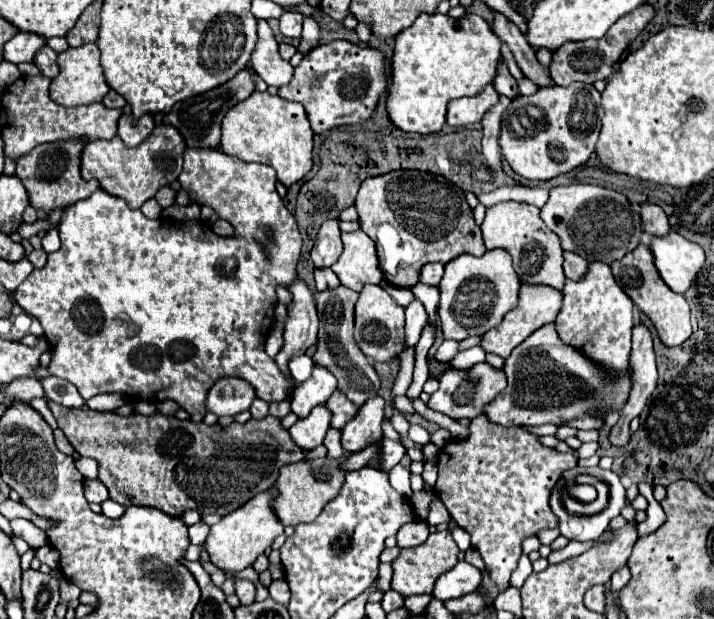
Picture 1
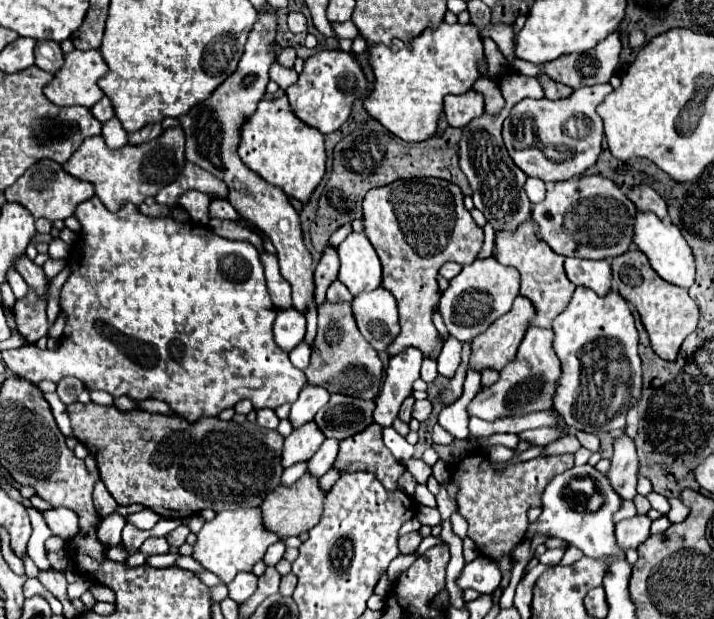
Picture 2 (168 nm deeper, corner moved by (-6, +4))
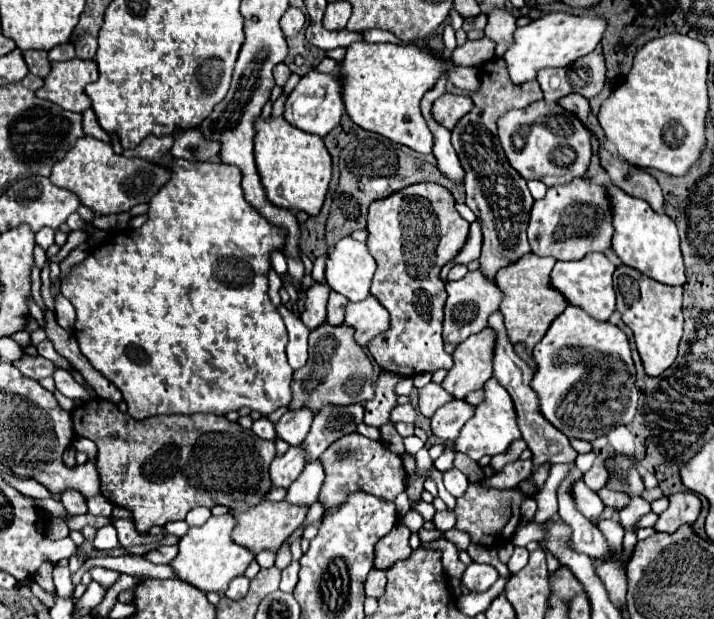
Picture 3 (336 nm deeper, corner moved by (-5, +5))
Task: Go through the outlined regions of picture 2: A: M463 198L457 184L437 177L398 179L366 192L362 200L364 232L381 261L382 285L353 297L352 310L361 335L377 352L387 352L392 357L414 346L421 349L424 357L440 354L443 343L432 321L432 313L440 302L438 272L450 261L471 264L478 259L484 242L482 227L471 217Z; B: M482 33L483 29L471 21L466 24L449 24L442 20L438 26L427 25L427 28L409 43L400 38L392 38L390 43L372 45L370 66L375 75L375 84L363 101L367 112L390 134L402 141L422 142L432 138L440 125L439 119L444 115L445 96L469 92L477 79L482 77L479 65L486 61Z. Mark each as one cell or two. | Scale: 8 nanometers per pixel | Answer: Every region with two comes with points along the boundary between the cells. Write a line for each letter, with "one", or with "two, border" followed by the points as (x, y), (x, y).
A: two, border (382, 284), (394, 297), (400, 323), (400, 332), (388, 345), (386, 351)
B: one

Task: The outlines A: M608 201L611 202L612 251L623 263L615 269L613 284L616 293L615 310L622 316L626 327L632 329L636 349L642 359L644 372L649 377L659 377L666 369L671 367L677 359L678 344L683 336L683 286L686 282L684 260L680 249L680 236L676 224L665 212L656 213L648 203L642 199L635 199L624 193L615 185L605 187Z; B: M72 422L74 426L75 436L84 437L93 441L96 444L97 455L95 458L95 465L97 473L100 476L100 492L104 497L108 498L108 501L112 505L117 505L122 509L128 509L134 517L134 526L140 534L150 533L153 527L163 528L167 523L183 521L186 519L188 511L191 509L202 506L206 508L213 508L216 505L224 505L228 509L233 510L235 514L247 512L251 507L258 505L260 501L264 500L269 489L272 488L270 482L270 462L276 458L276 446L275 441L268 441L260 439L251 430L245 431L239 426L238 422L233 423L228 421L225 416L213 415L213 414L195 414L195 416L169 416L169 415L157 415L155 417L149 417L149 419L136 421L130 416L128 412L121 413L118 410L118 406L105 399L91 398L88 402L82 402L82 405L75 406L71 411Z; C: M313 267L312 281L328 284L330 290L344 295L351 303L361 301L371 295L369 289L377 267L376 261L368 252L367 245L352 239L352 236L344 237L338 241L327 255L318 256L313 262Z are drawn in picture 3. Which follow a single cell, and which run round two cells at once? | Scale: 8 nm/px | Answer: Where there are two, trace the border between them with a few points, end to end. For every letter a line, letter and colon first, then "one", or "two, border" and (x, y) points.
A: two, border (623, 264), (663, 284), (682, 286)
B: one
C: two, border (327, 255), (323, 270), (325, 282)

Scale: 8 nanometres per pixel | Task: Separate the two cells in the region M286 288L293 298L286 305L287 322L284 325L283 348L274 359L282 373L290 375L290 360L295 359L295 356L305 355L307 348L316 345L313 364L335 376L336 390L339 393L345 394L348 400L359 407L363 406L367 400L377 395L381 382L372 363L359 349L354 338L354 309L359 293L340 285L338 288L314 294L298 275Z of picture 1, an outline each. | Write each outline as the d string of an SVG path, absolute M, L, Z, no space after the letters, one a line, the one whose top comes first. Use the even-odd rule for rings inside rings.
M298 275L287 285L291 302L287 304L287 322L284 325L283 348L275 356L275 362L282 373L290 375L289 362L295 356L305 355L307 348L316 345L319 319L316 298L309 286Z
M340 285L338 288L315 293L314 298L316 298L319 328L312 362L335 376L336 390L339 393L345 394L348 400L359 407L363 406L367 400L377 395L381 382L372 363L359 349L354 338L354 309L359 293Z

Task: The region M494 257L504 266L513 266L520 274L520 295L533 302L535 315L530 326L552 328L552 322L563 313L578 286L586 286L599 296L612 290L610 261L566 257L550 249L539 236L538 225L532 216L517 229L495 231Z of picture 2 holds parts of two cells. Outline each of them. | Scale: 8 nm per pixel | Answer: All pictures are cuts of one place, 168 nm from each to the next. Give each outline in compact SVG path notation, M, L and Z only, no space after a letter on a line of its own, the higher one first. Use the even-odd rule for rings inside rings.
M532 216L517 229L495 231L494 257L504 266L513 266L520 274L520 295L533 302L535 315L530 326L552 328L552 322L563 313L576 289L565 273L565 257L550 249L539 236L538 225Z
M565 257L565 273L575 287L586 286L599 296L612 290L610 261Z

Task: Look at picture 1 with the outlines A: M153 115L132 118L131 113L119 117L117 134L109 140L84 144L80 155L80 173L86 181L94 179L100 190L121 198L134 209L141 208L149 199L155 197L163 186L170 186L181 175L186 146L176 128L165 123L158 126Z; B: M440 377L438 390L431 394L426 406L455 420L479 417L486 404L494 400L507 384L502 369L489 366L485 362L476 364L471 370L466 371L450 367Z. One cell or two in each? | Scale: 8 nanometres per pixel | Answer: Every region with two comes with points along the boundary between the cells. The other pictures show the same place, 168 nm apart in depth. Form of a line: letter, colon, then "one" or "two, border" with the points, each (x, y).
A: two, border (155, 125), (146, 138), (137, 145), (130, 147), (125, 145), (116, 134)
B: one

